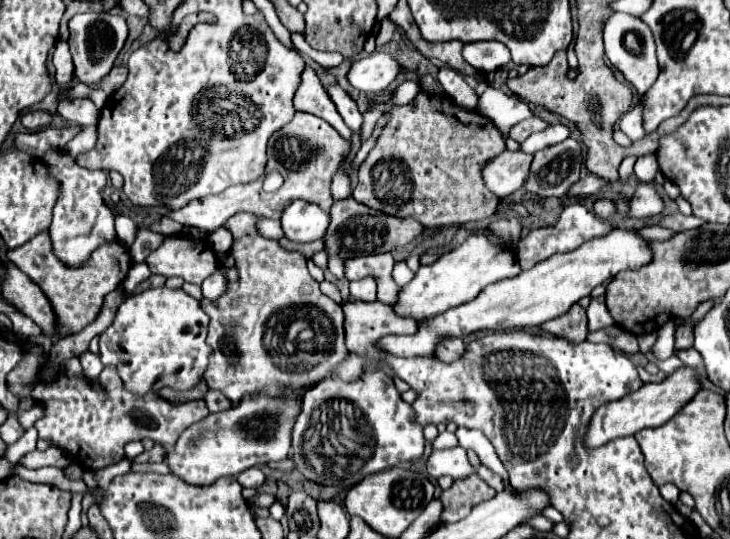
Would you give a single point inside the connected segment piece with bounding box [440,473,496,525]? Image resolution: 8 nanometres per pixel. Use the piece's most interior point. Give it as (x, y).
(458, 500)

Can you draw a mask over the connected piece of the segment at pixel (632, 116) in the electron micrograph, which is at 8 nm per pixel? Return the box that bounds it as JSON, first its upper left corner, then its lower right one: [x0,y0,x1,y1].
[620,105,646,141]

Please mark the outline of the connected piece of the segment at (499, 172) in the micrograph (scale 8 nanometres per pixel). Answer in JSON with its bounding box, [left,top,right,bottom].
[482,151,532,197]

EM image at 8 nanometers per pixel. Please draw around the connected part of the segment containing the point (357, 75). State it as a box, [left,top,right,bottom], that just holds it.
[346,51,400,93]

